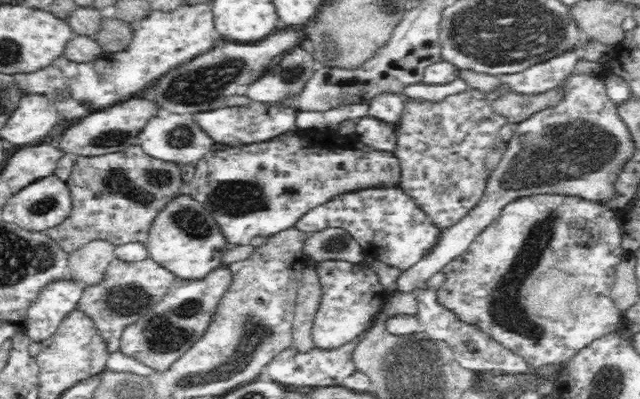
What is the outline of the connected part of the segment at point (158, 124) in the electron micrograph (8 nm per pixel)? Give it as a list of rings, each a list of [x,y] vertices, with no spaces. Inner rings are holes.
[[[170,111],[162,117],[156,115],[151,118],[139,134],[139,145],[146,154],[181,167],[199,162],[214,144],[215,141],[202,130],[193,115],[174,114]]]

